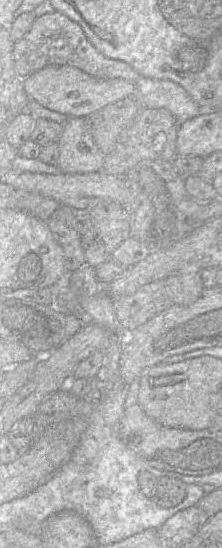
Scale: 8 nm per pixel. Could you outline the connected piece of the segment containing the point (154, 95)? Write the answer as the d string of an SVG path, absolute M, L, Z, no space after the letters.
M139 77L135 83L141 95L142 108L167 109L178 125L201 114L201 107L188 92L171 80Z

